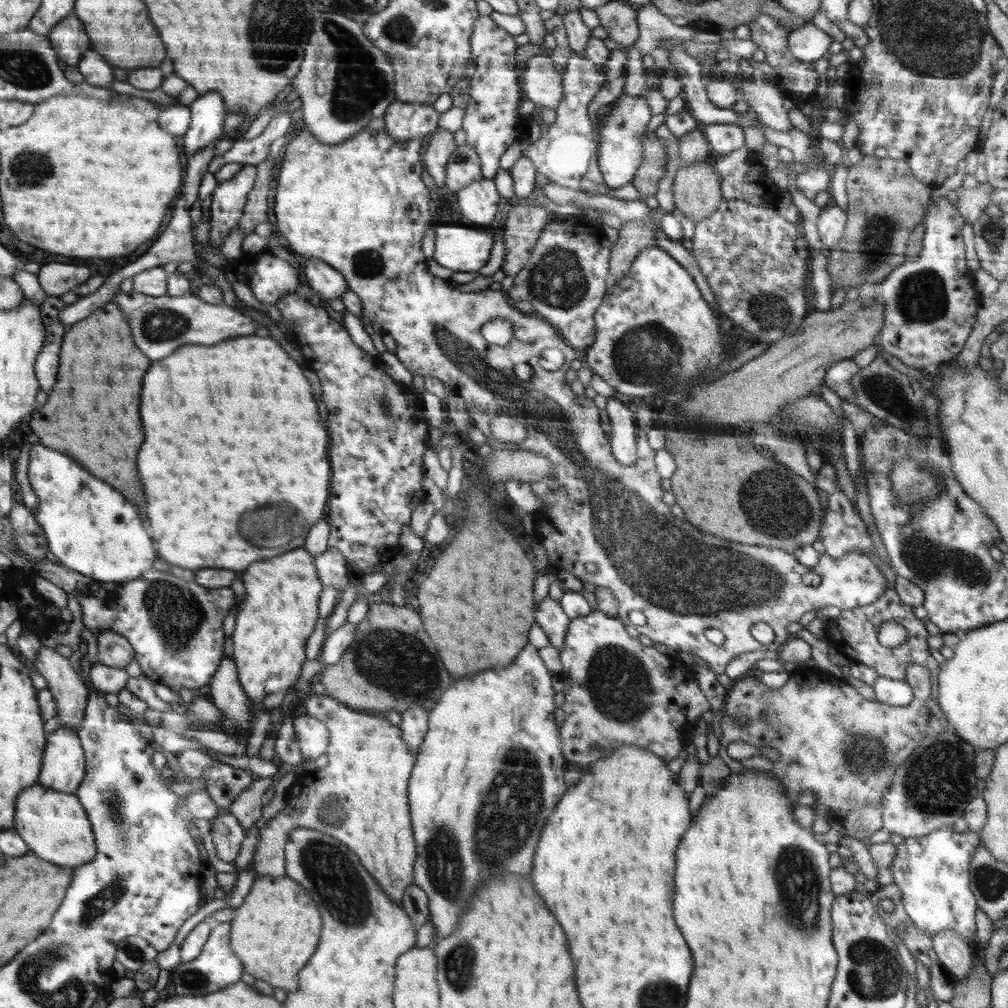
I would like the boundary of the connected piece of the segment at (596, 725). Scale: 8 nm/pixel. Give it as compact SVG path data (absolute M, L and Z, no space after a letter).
M596 608L586 616L570 619L564 646L558 652L562 671L557 676L564 683L565 701L561 709L566 717L561 726L561 738L563 754L568 763L585 770L626 744L639 746L668 763L680 754L684 745L682 736L692 736L692 727L709 710L692 667L674 667L669 656L663 655L653 646L642 645L630 626L619 617L612 617Z

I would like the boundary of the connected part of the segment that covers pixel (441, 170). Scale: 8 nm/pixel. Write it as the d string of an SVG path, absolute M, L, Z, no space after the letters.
M437 128L429 138L423 158L428 174L432 176L438 188L446 187L446 169L450 157L456 150L457 145L454 143L453 132L450 130Z

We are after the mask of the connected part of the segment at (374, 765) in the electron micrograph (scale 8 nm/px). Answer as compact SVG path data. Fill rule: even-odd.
M310 660L302 666L302 672L298 681L295 682L294 690L291 692L296 694L304 694L306 696L306 701L304 706L307 710L307 714L321 720L329 730L329 745L326 749L326 756L328 756L328 764L317 769L316 771L303 771L301 774L296 775L293 785L291 788L286 790L286 798L284 798L284 809L278 813L272 820L268 821L268 824L261 828L260 838L257 842L256 850L254 852L253 859L251 860L250 865L247 866L245 870L248 870L250 867L253 868L253 873L255 874L255 880L259 876L270 875L273 877L281 877L285 875L285 844L289 840L289 832L293 831L295 828L311 828L314 830L319 830L324 834L329 834L338 838L340 842L344 842L350 850L354 851L354 854L357 854L357 857L360 859L362 866L365 867L367 871L372 875L374 879L384 888L385 894L389 895L389 898L393 899L393 902L397 904L402 904L402 898L405 896L405 890L410 888L414 883L413 879L413 866L414 861L417 855L416 845L414 842L413 832L412 832L412 823L411 823L411 814L410 806L408 802L408 783L410 780L410 772L414 768L414 763L416 762L415 755L409 753L408 742L405 742L404 735L401 734L399 727L393 727L390 725L389 721L384 716L370 716L370 713L364 714L364 712L356 712L353 708L346 706L345 703L338 702L338 699L332 698L328 695L320 695L312 692L312 684L316 680L316 677L320 675L322 670L324 670L325 665L319 660Z

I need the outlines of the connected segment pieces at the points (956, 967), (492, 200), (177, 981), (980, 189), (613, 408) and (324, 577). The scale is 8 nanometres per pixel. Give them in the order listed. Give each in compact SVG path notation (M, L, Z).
M944 930L931 936L938 963L948 972L951 980L963 980L971 972L975 948L953 930Z
M482 178L473 181L456 194L458 206L463 216L466 216L466 222L486 224L488 227L496 218L500 202L500 196L496 192L497 186L494 186L494 179Z
M228 921L220 923L209 934L209 940L205 942L201 954L193 961L179 963L176 968L170 970L170 980L174 984L178 996L202 996L212 994L225 989L228 985L234 985L245 971L245 965L238 958L232 947L232 927Z
M979 184L977 188L956 189L953 198L958 206L959 213L963 216L966 224L972 224L978 220L984 209L990 204L990 196L996 188L990 184Z
M613 398L607 400L606 412L611 420L612 432L609 442L614 458L622 466L634 467L637 462L636 436L638 431L635 414L624 403Z
M326 549L316 559L317 575L326 588L338 590L338 596L341 596L348 587L348 566L344 556L338 552L338 549Z

